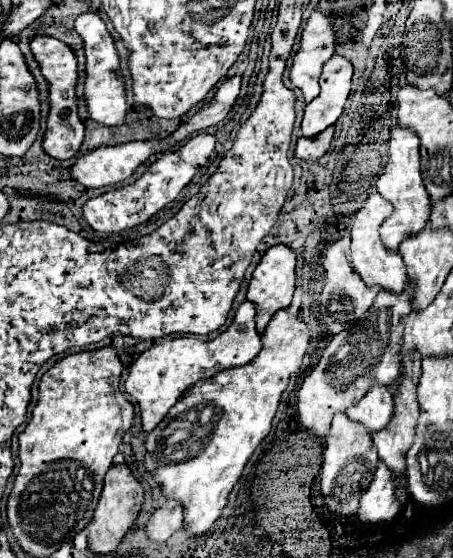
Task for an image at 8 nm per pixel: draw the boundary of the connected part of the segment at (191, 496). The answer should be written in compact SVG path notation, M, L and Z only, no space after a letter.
M281 309L265 327L261 343L263 347L251 363L227 369L189 387L185 395L169 409L165 419L145 439L147 455L143 459L143 465L155 477L155 481L161 483L163 495L181 503L185 513L185 529L191 537L205 535L221 517L227 505L227 497L239 481L245 463L271 431L271 419L275 417L279 397L285 391L291 373L299 369L301 359L309 347L309 329L301 321L301 317L291 317L287 315L287 309Z

